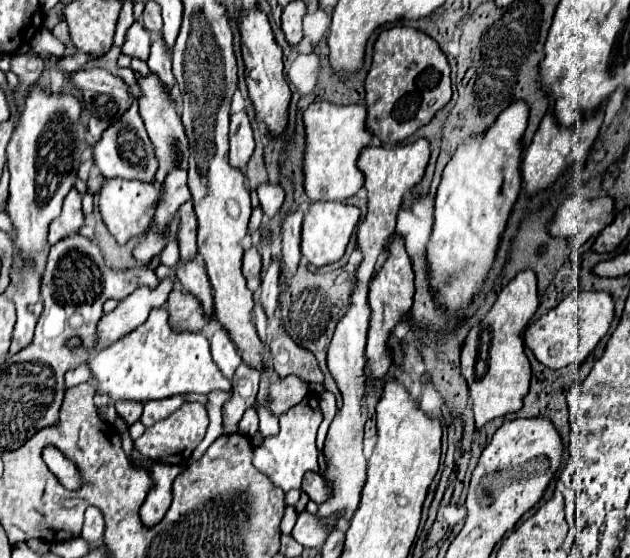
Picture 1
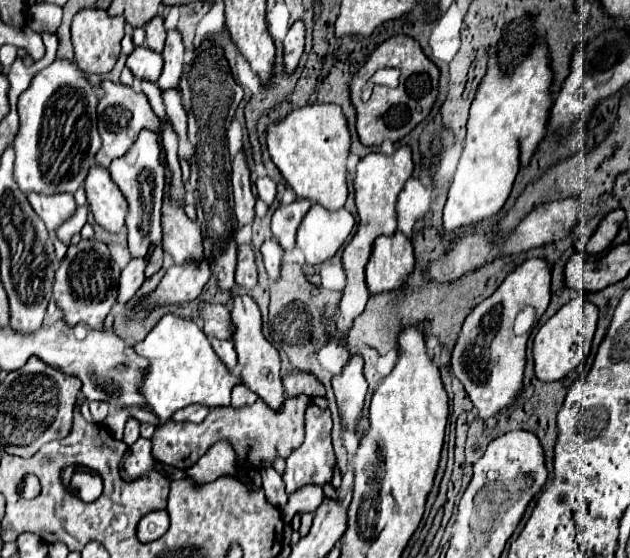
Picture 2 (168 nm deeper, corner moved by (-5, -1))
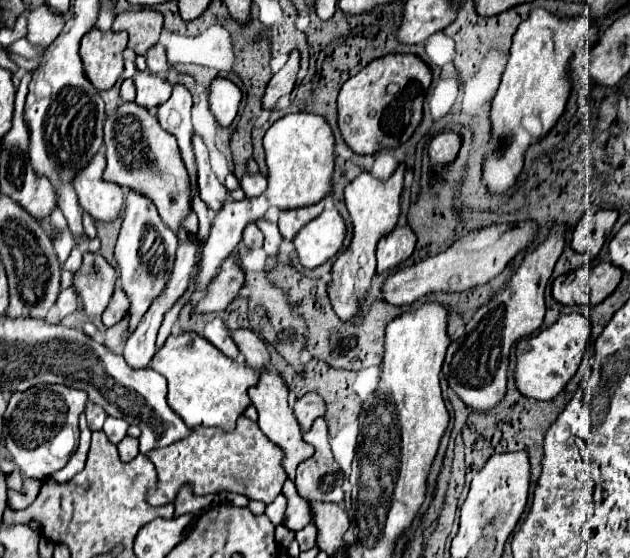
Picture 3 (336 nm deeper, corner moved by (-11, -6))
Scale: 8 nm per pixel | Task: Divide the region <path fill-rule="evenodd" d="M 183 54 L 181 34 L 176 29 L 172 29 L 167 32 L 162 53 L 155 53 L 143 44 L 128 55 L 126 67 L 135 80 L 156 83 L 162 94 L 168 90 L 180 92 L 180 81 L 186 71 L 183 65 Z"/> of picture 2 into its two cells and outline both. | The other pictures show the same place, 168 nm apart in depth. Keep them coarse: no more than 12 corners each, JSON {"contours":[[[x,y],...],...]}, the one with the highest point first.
{"contours":[[[179,31],[167,32],[160,54],[164,67],[156,82],[160,93],[180,92],[184,45]],[[146,44],[126,60],[134,79],[156,83],[164,67],[161,54]]]}

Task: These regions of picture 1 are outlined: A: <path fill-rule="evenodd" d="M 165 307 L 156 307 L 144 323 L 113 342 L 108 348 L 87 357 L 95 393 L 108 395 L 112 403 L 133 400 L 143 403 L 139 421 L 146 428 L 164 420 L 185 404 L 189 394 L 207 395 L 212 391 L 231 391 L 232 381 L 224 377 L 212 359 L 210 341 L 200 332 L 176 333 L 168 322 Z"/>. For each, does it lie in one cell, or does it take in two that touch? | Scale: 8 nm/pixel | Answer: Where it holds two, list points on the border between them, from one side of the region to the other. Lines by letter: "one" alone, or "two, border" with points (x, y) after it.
A: two, border (189, 393), (174, 393), (159, 399), (148, 399), (143, 403)

